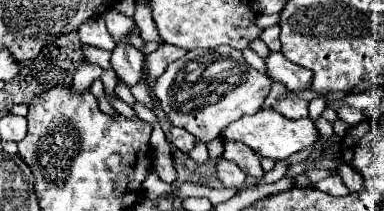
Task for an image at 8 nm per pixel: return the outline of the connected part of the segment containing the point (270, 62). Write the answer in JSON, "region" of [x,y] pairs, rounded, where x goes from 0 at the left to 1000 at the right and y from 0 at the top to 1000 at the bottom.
{"region":[[[703,251],[693,280],[693,318],[703,365],[734,384],[755,431],[797,431],[813,422],[813,336],[750,289],[734,251]]]}

